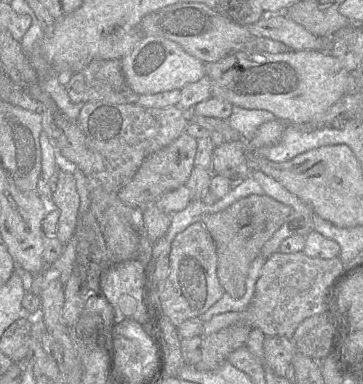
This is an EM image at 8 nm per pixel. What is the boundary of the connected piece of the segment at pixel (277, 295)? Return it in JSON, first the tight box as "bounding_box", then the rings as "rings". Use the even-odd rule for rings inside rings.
{"bounding_box":[201,251,343,338],"rings":[[[278,251],[265,260],[248,307],[240,312],[215,315],[211,320],[204,322],[201,337],[233,324],[243,323],[260,329],[266,337],[292,338],[303,320],[323,313],[325,290],[343,269],[340,257],[321,259],[309,257],[303,251],[289,254]]]}

